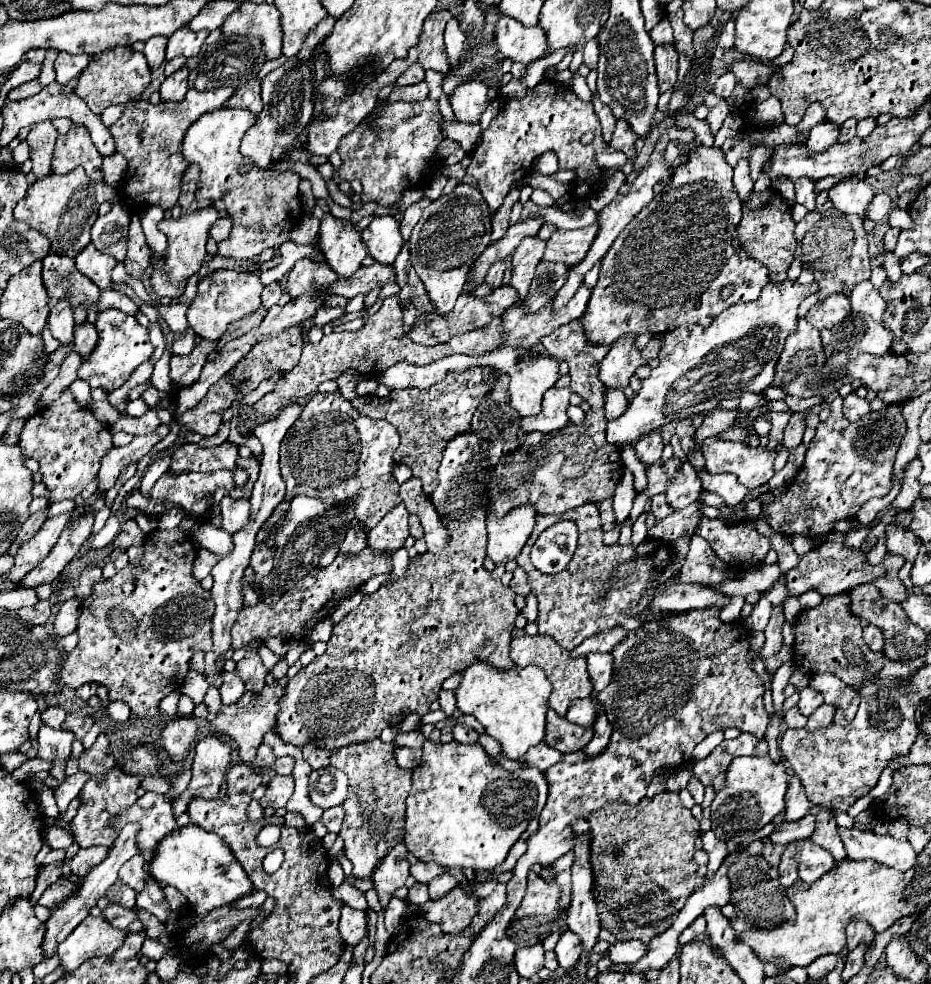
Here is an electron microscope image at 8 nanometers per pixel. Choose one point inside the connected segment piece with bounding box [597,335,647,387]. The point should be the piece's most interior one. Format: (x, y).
(620, 363)

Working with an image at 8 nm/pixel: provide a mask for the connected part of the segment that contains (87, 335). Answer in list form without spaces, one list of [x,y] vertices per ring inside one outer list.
[[[83,323],[83,325],[75,327],[75,339],[73,339],[75,351],[77,351],[83,359],[87,359],[87,357],[93,353],[93,349],[97,347],[97,341],[99,341],[99,335],[97,335],[95,325]]]

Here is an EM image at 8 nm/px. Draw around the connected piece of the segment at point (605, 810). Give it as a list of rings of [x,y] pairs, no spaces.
[[[663,791],[655,797],[643,797],[637,805],[629,805],[627,801],[607,801],[599,811],[593,811],[589,813],[587,817],[589,821],[589,831],[593,835],[593,841],[591,841],[591,867],[594,871],[593,877],[595,877],[595,883],[593,883],[593,897],[597,901],[597,909],[599,909],[599,921],[601,925],[611,931],[617,939],[621,941],[627,941],[627,939],[639,939],[643,943],[647,943],[651,937],[659,935],[663,929],[667,929],[667,925],[671,925],[675,913],[679,913],[679,909],[685,905],[691,889],[695,889],[695,885],[699,885],[699,881],[703,879],[697,879],[695,877],[695,871],[697,871],[697,865],[693,863],[693,853],[695,853],[695,839],[699,837],[699,821],[693,819],[691,811],[685,809],[681,803],[679,803],[679,795],[677,793],[671,793],[671,791]]]

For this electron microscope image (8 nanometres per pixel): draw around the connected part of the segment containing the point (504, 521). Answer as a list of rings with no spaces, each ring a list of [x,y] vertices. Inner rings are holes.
[[[517,507],[501,519],[487,519],[487,557],[495,561],[495,565],[507,565],[515,561],[527,543],[535,525],[535,509]]]

